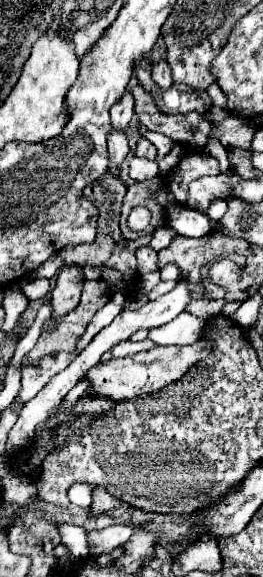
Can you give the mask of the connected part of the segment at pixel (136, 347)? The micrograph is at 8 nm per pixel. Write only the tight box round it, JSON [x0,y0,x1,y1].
[112,340,154,356]

